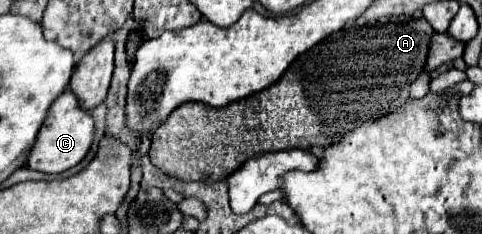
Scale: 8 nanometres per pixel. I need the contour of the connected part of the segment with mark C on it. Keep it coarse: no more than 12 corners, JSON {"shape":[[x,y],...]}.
{"shape":[[66,90],[54,100],[28,168],[60,174],[82,162],[94,118]]}

